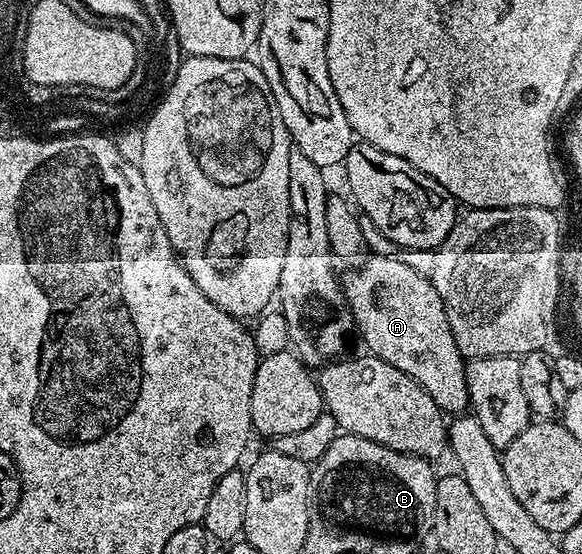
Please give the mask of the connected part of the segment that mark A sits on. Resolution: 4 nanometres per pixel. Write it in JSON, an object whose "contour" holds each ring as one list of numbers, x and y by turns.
{"contour":[[374,253,363,258,361,263,362,268,358,271,358,279,348,283,345,292,346,301,350,304,350,312,354,315,357,334,359,336,362,334,362,339,366,342,365,350,374,358,384,360,388,365,400,369,400,373,415,379,428,393,428,397,436,401,436,405,442,412,465,412,471,406,466,380,467,360,456,345,456,337,452,337,444,301,440,293,436,293,434,284,427,276,416,272,395,256,380,256]]}

